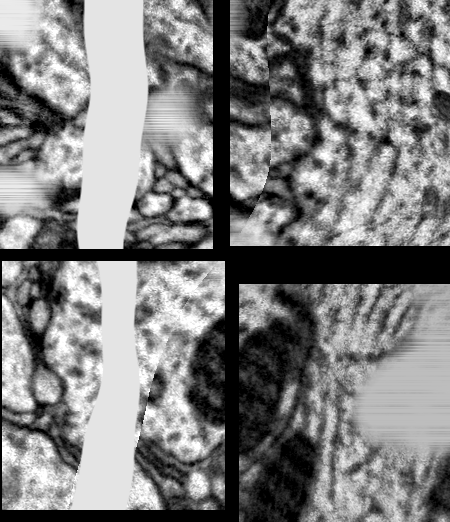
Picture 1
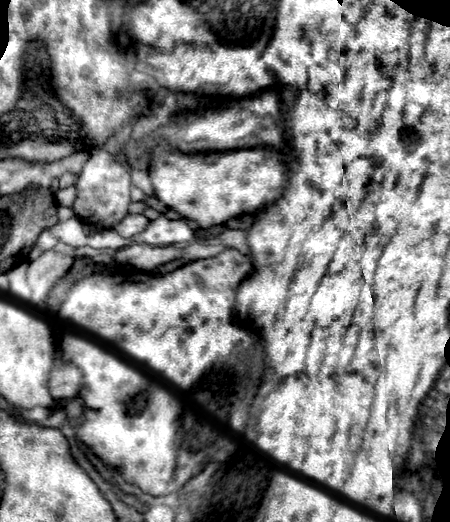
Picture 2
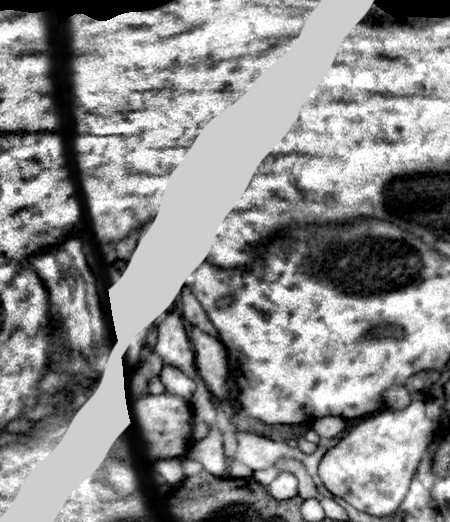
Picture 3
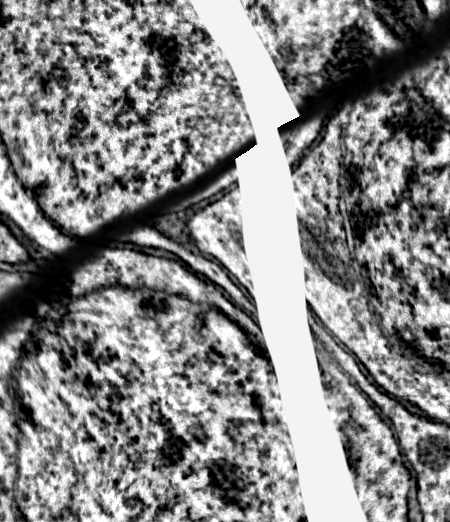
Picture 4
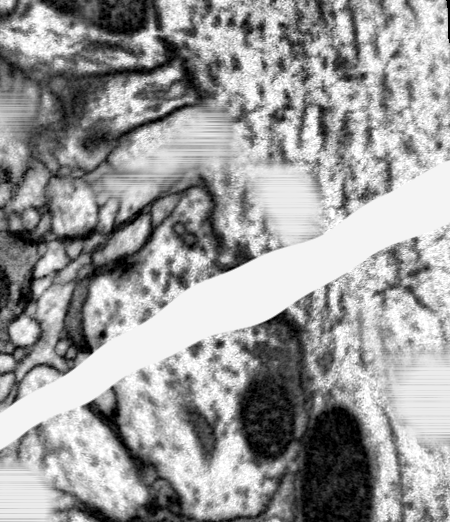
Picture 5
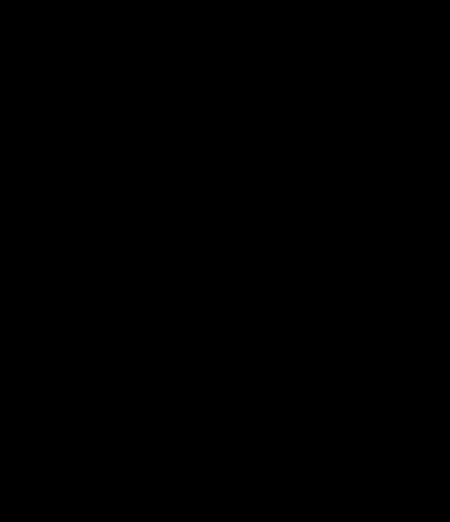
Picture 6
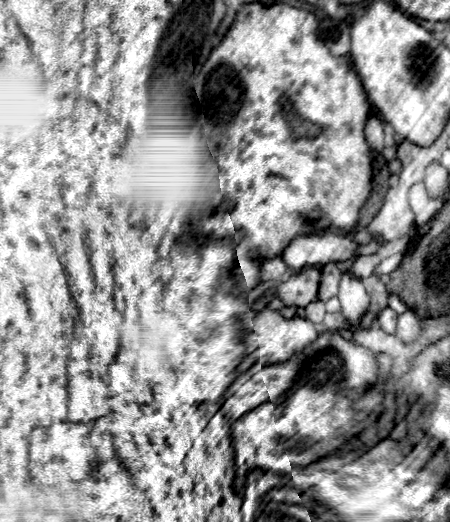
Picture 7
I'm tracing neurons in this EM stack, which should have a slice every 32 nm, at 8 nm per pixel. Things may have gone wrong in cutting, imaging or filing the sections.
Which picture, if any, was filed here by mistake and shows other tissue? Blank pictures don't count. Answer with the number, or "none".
4

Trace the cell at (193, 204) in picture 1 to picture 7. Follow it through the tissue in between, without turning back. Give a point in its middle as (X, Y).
(300, 290)

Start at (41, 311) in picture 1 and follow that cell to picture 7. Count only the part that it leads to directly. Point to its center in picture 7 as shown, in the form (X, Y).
(374, 130)

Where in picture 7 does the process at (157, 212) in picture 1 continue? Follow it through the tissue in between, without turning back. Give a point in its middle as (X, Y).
(329, 284)

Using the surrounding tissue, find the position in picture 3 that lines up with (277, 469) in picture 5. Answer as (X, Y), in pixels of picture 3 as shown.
(431, 260)

